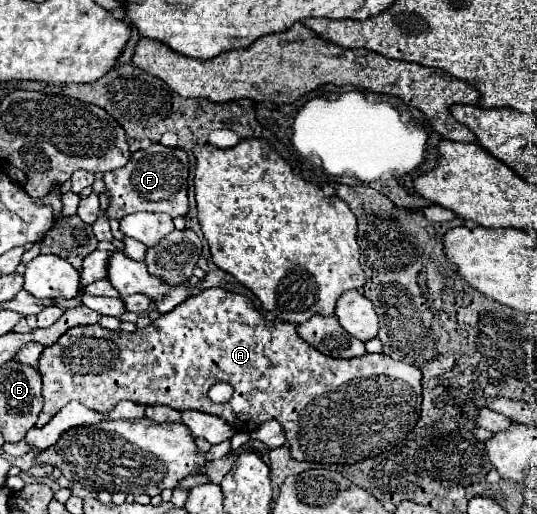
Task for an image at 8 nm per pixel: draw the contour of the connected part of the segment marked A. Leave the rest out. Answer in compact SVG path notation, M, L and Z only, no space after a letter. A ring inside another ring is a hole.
M208 288L196 296L190 296L172 312L162 314L146 330L132 334L120 330L106 330L100 324L74 326L58 338L58 342L44 348L38 370L42 374L44 408L38 416L36 428L46 422L70 400L84 404L86 408L108 414L118 402L132 400L136 404L164 404L176 410L200 410L224 418L236 432L250 434L262 422L278 420L290 442L294 460L320 462L320 464L348 464L348 384L352 380L392 380L396 392L422 384L422 372L416 366L396 362L386 354L364 354L360 358L330 358L312 348L296 332L294 324L282 320L268 320L254 304L242 296L222 288ZM216 382L228 382L234 394L224 404L214 404L208 398L208 390Z

